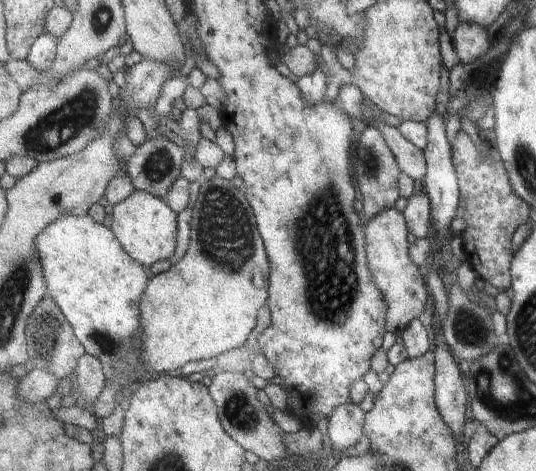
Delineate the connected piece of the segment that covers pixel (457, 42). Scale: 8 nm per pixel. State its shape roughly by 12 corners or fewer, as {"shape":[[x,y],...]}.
{"shape":[[458,23],[451,39],[461,64],[476,63],[491,48],[488,32]]}

